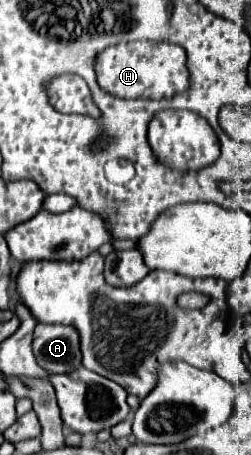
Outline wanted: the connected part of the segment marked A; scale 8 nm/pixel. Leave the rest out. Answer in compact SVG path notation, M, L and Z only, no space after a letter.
M39 323L35 327L33 353L37 363L49 373L71 373L83 365L79 333L71 325Z

